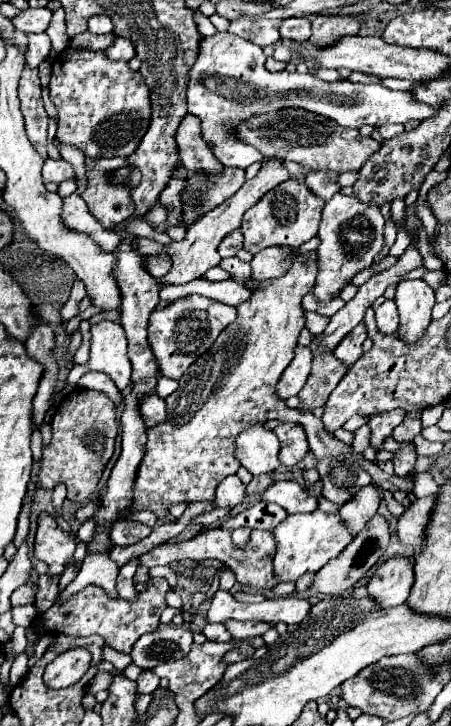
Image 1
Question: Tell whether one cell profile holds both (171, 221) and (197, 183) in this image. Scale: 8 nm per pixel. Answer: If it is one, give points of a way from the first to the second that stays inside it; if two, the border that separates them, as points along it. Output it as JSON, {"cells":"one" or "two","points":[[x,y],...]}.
{"cells":"two","points":[[183,225],[183,194],[184,189],[187,188],[188,171]]}

